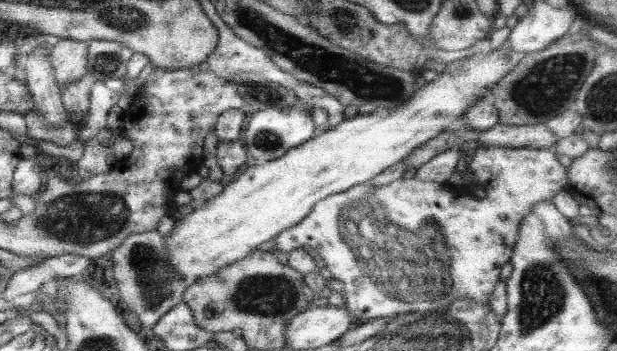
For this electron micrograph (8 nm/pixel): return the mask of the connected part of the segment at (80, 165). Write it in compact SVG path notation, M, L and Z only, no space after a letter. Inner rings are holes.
M103 128L96 136L89 141L83 141L82 156L75 161L77 166L77 176L79 181L91 178L97 174L106 174L113 168L113 156L109 150L101 147L101 143L111 144L115 136L111 135L109 130Z

